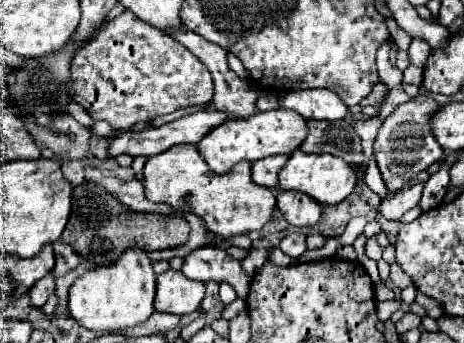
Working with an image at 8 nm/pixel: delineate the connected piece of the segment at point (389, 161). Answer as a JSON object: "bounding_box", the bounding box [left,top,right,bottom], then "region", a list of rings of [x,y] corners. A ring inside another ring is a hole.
{"bounding_box":[374,97,442,191],"region":[[[414,97],[412,103],[402,103],[394,109],[390,117],[384,119],[376,143],[374,143],[374,155],[378,161],[378,167],[382,171],[384,183],[388,191],[400,191],[414,175],[426,171],[434,161],[442,157],[442,149],[438,141],[434,139],[430,119],[440,109],[440,105],[430,97]],[[416,105],[416,107],[414,107]],[[410,107],[410,109],[404,109]]]}

